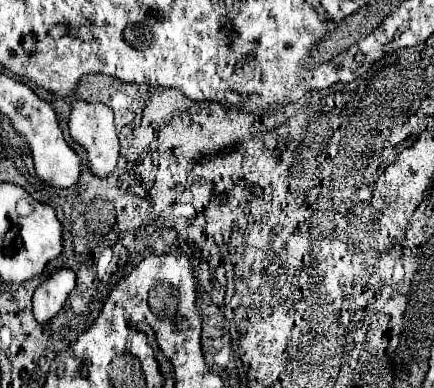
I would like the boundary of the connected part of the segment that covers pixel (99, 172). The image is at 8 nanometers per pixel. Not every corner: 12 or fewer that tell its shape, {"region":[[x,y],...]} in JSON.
{"region":[[76,100],[69,132],[88,170],[116,170],[120,142],[106,106]]}

